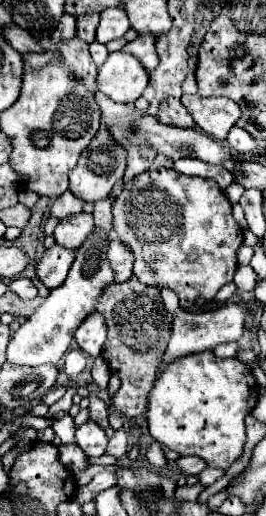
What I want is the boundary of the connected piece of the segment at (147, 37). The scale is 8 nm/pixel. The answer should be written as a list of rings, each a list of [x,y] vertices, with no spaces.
[[[138,34],[138,38],[128,42],[122,50],[136,56],[146,70],[154,70],[158,66],[154,42],[156,42],[156,36],[152,36],[152,34]]]

